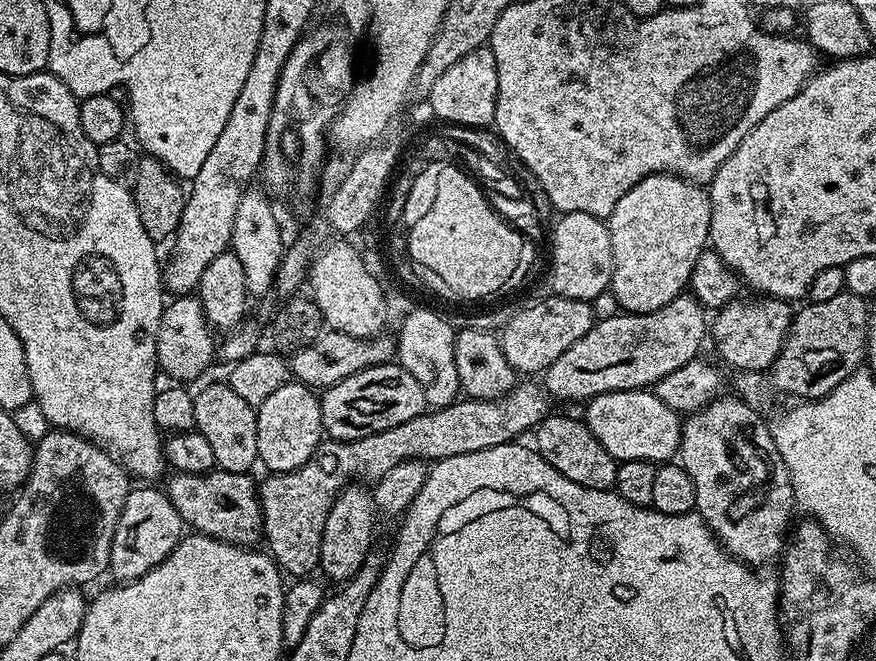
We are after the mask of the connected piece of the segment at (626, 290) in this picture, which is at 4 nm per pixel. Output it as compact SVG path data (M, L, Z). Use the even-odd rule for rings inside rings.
M659 172L657 176L642 178L642 182L638 182L630 191L622 194L622 198L618 198L618 202L614 206L612 213L606 217L606 223L608 233L610 234L610 246L612 247L612 283L610 291L616 295L616 300L620 303L621 309L625 313L639 314L641 312L653 312L662 306L666 306L666 302L670 302L688 288L688 279L694 270L694 262L698 262L698 254L702 254L705 248L709 247L710 198L707 191L701 185L693 184L692 181L684 180L680 176L670 176L666 172Z

